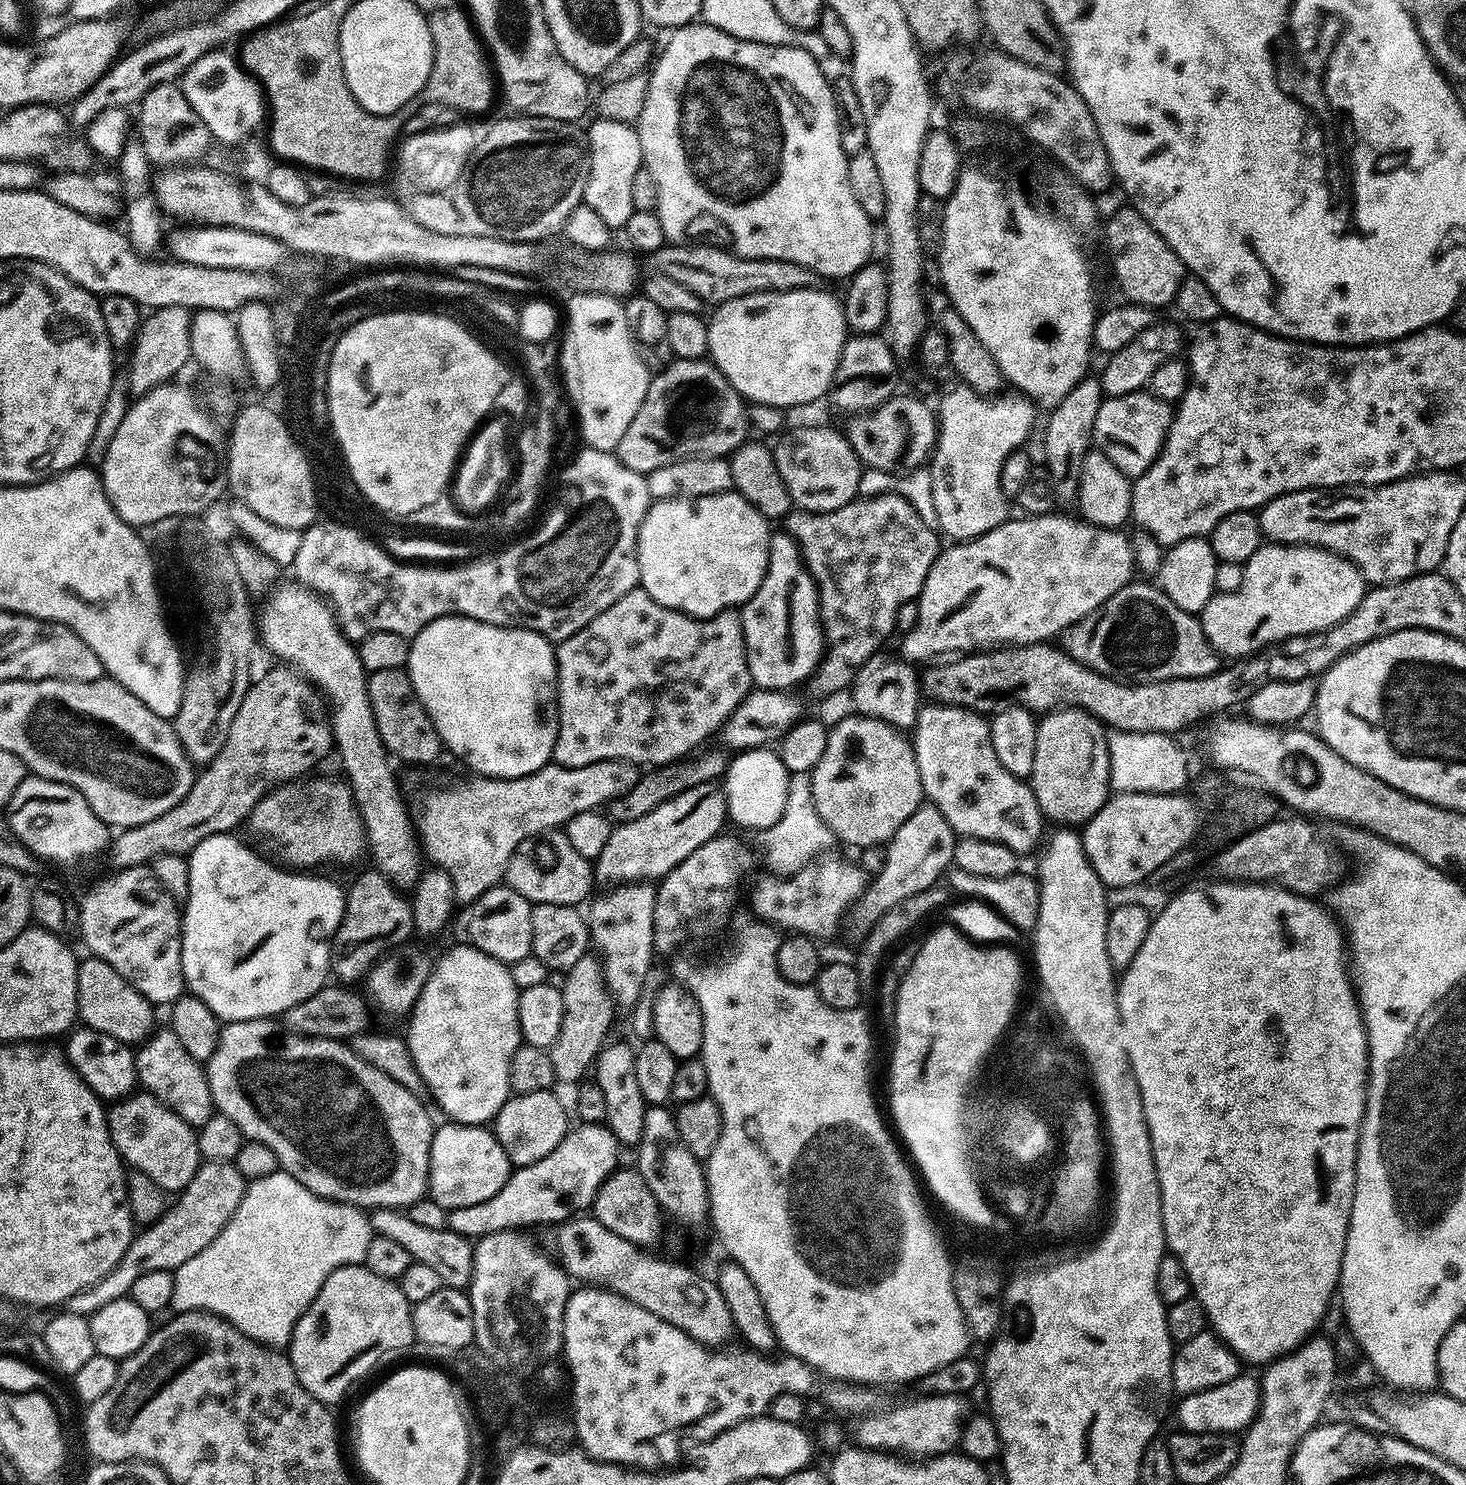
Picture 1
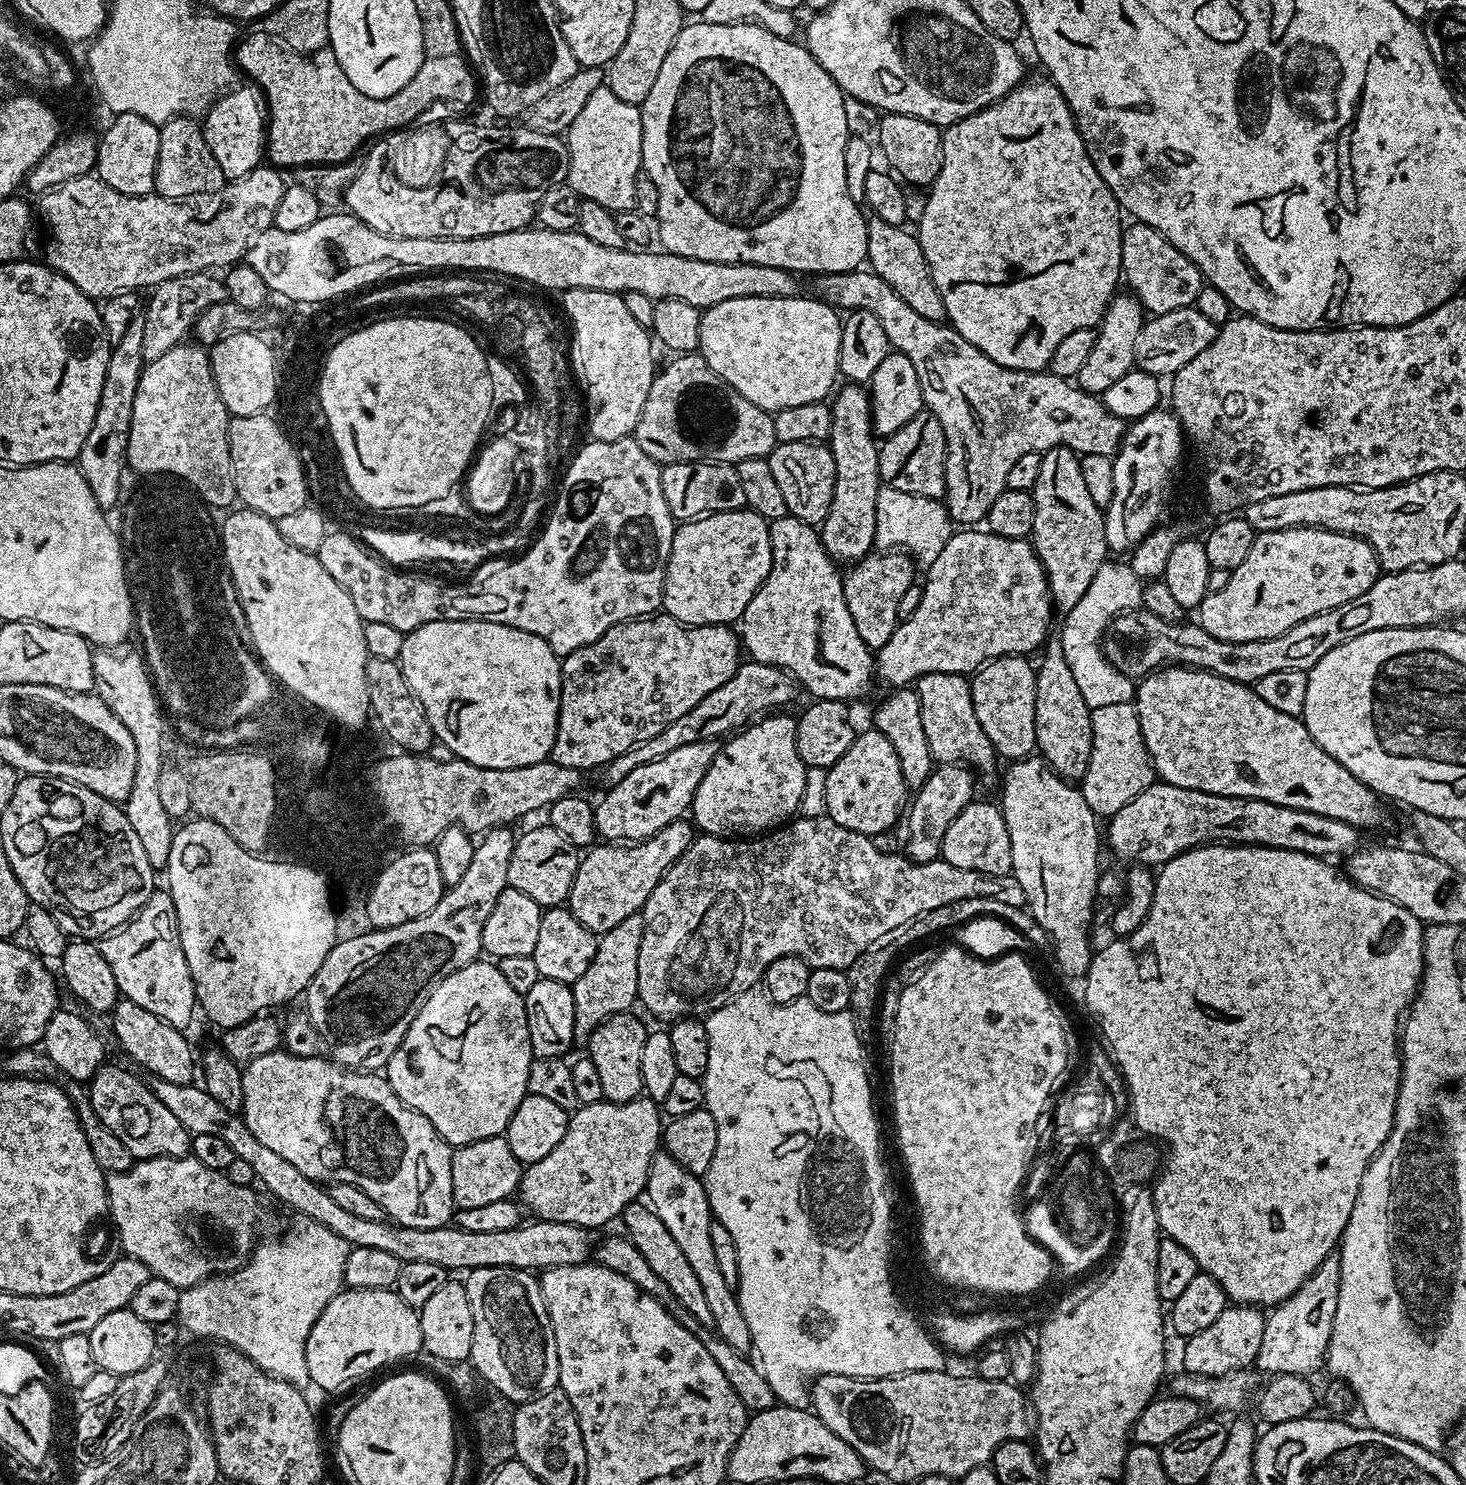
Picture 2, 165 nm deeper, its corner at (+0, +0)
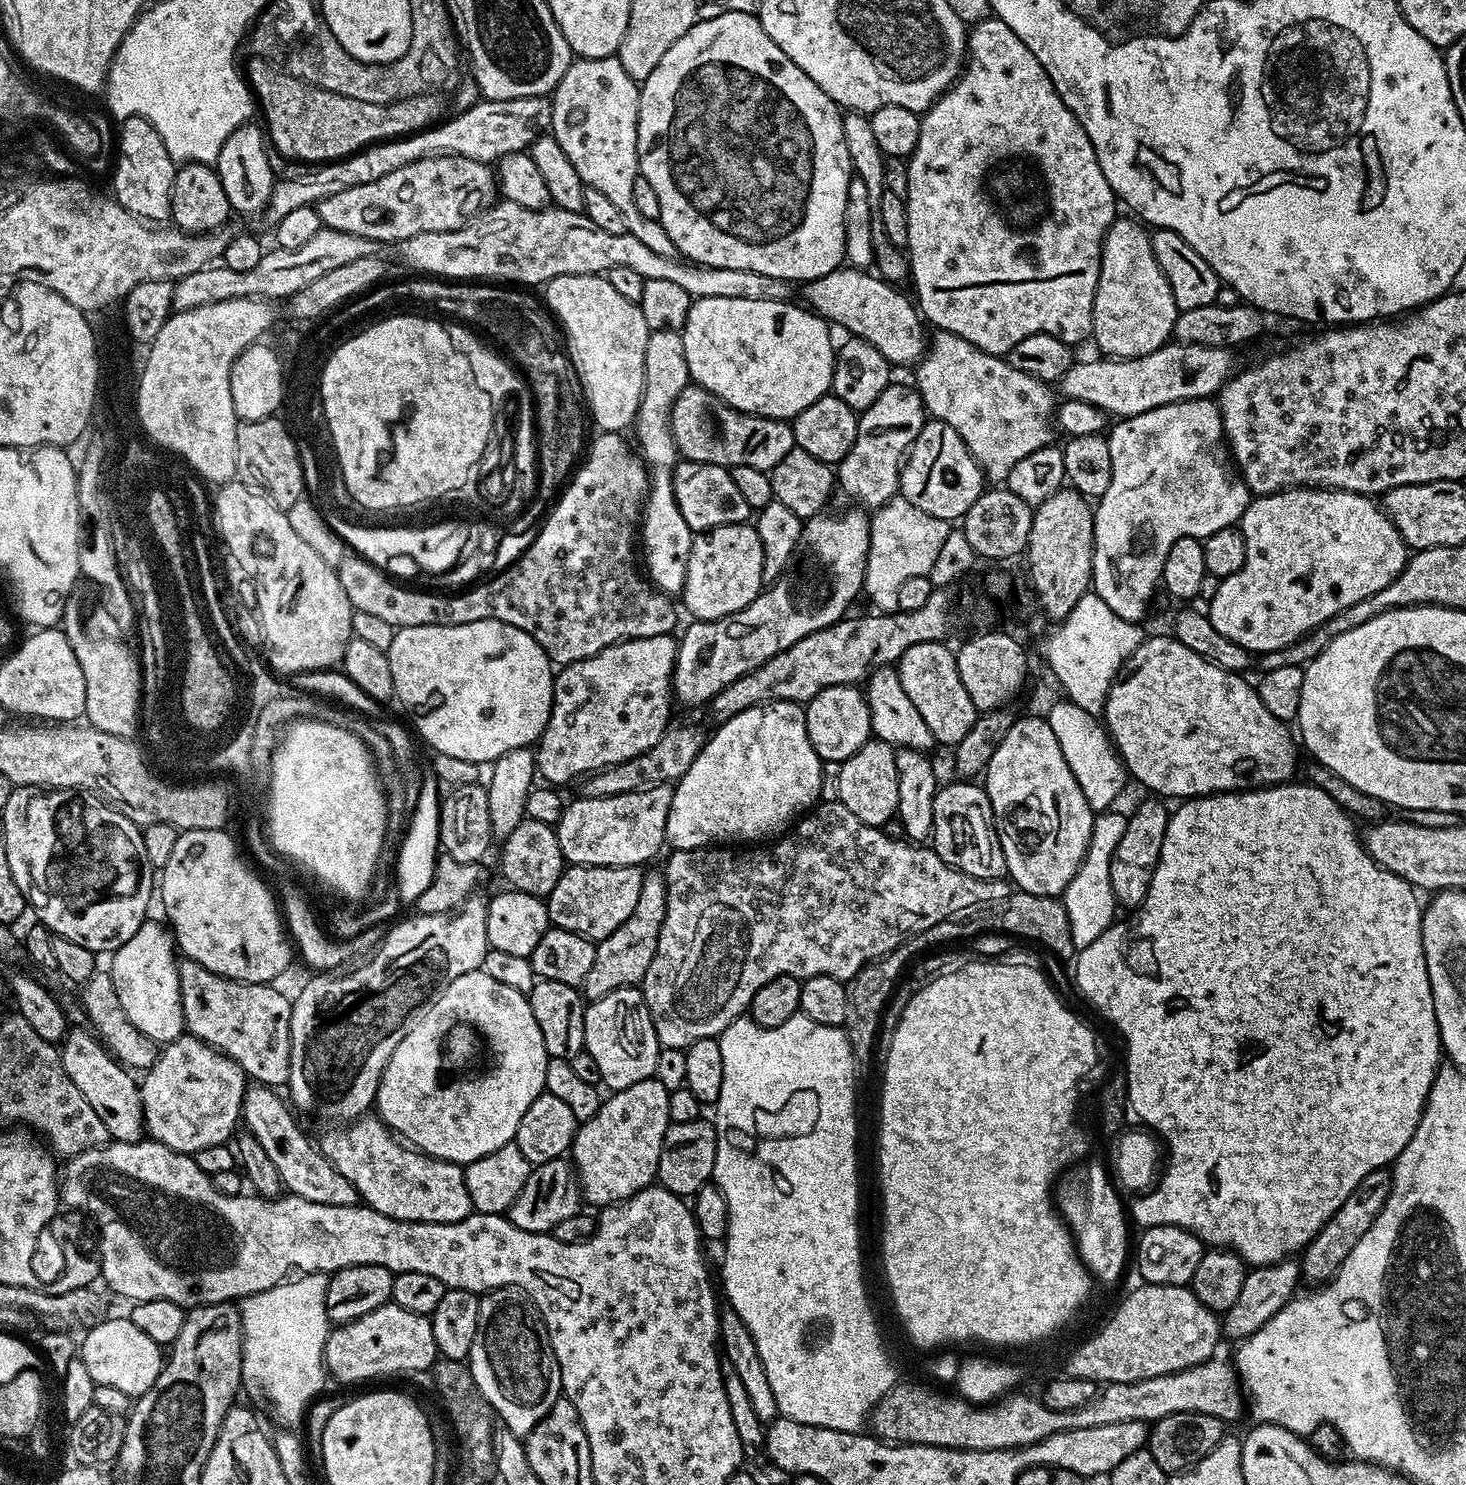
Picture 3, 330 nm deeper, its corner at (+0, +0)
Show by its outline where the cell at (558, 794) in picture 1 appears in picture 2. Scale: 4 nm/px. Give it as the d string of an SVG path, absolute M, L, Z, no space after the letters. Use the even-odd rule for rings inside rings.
M749 659L747 662L741 663L734 678L729 678L725 684L718 686L718 690L714 690L714 694L706 694L706 698L702 698L702 702L698 702L698 706L694 706L694 710L686 710L686 714L682 714L682 718L678 718L678 722L670 722L670 726L666 726L666 730L662 730L662 734L658 734L653 740L639 744L637 748L631 748L626 754L611 760L603 769L604 776L608 779L607 783L614 785L622 782L622 778L626 778L626 774L630 774L630 770L651 760L662 758L666 754L670 754L670 750L678 750L678 746L690 746L690 742L702 742L703 740L719 741L729 734L743 729L753 718L771 713L773 710L783 709L780 707L790 703L795 698L796 692L798 693L798 685L789 672Z

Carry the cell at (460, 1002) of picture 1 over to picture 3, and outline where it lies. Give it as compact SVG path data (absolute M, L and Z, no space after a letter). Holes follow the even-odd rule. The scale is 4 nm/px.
M479 970L470 974L462 974L458 978L454 978L454 982L450 982L447 988L437 995L436 999L428 1005L424 1015L406 1034L406 1038L402 1038L402 1042L398 1042L398 1046L391 1058L388 1059L388 1065L384 1068L380 1079L380 1085L376 1091L374 1112L401 1141L407 1142L411 1147L439 1160L448 1160L451 1164L467 1166L478 1158L482 1158L486 1154L494 1154L494 1150L515 1141L518 1122L522 1122L522 1114L526 1114L530 1102L534 1102L534 1098L538 1098L541 1092L545 1091L546 1066L549 1059L546 1046L542 1042L542 1030L538 1030L538 1022L534 1022L534 1014L530 1010L528 997L525 993L510 990L510 986L502 986L502 982L494 982L494 978L490 978L490 974Z

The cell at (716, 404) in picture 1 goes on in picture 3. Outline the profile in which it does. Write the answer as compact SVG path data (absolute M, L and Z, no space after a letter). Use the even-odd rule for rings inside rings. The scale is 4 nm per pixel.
M689 383L688 387L682 390L682 394L678 394L670 414L670 426L676 451L683 459L717 464L729 470L734 466L754 466L754 470L771 473L772 468L778 466L778 462L782 462L782 458L786 458L786 454L790 454L792 448L797 447L789 421L739 412L737 408L732 408L714 394L710 394L710 390L694 383Z

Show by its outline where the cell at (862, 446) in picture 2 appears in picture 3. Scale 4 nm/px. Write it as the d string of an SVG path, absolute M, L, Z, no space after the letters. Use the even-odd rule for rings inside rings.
M848 506L845 512L832 512L821 514L819 516L809 516L803 521L800 529L800 537L796 543L796 551L784 573L776 580L771 581L761 591L760 595L754 598L754 602L750 602L750 606L746 606L742 610L738 610L734 614L730 614L726 618L718 618L717 620L696 620L692 625L681 631L678 636L676 646L676 665L672 671L672 694L677 705L685 704L688 708L696 708L699 704L707 705L722 690L726 690L726 686L730 686L730 682L734 682L738 678L742 678L746 674L753 672L758 666L762 666L770 658L774 658L774 654L782 654L790 646L794 646L794 642L802 642L802 638L806 638L810 634L814 634L818 630L822 630L826 626L830 626L834 622L845 619L848 607L859 597L864 590L864 575L866 574L866 562L870 554L870 526L872 521L869 513L860 506Z

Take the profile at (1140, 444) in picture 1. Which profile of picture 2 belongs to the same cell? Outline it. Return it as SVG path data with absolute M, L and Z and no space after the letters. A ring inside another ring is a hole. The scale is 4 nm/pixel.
M857 270L855 272L830 272L827 274L816 274L811 277L812 288L819 299L829 303L837 310L855 310L857 308L865 308L870 310L870 314L874 314L874 318L878 318L878 322L882 322L882 330L886 330L886 338L889 345L895 351L908 355L910 362L913 363L917 370L918 378L921 382L922 394L924 395L924 408L933 412L938 418L938 422L944 431L946 438L946 458L944 459L944 477L946 478L946 486L944 487L943 502L944 507L948 510L948 517L960 526L976 526L976 524L985 519L990 510L990 506L994 506L994 498L998 498L998 494L1002 494L1007 488L1006 474L1010 474L1010 469L1014 466L1014 462L1018 462L1018 458L1022 458L1022 454L1030 454L1031 452L1046 453L1051 448L1065 447L1072 448L1080 456L1086 454L1102 454L1103 456L1115 457L1120 451L1120 445L1124 442L1126 433L1126 421L1118 418L1114 414L1110 414L1110 410L1106 410L1103 399L1099 395L1085 392L1083 388L1077 386L1072 380L1064 380L1060 376L1055 376L1050 371L1042 372L1019 372L1013 368L1003 368L998 362L994 362L986 354L982 354L982 350L978 350L970 342L966 342L966 338L962 338L962 334L958 334L947 323L939 320L927 320L922 318L922 314L918 314L910 306L906 306L906 302L902 302L902 298L898 298L898 294L894 294L894 290L890 290L890 286L886 282L882 282L882 278L878 278L878 274L871 270Z

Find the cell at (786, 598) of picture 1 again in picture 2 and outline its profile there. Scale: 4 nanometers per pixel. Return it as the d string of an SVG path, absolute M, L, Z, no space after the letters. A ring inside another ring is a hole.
M791 514L771 521L772 565L770 574L762 586L750 598L750 606L738 621L738 635L742 648L751 659L766 666L789 672L801 689L804 688L816 700L842 700L853 702L874 680L874 652L862 642L850 610L846 610L844 582L841 573L836 573L837 561L824 549L819 531L813 525L802 522Z

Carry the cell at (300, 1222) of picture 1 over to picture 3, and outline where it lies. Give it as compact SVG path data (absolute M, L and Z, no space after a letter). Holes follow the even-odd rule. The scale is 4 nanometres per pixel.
M306 1272L285 1280L283 1284L276 1284L270 1290L243 1297L238 1304L244 1335L244 1361L240 1367L243 1387L261 1388L265 1398L272 1403L277 1422L288 1430L299 1429L305 1423L310 1405L325 1391L324 1347L330 1331L326 1314L327 1289L328 1276L325 1273Z

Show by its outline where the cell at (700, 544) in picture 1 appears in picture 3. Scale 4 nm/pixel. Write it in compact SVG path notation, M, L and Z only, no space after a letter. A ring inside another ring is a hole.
M751 523L727 524L693 535L682 593L682 599L692 618L726 618L750 606L750 602L754 602L754 598L760 595L764 583L762 538L758 538Z

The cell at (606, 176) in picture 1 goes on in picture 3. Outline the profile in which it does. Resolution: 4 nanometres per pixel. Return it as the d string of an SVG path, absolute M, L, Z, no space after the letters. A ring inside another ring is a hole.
M616 55L589 60L573 59L550 96L552 102L550 135L558 142L558 146L562 146L562 150L566 150L566 158L570 158L574 170L578 170L578 178L582 178L584 185L606 194L606 198L610 198L610 202L614 202L614 206L622 210L622 218L626 218L628 235L638 238L638 242L643 242L645 246L650 246L654 254L671 256L674 245L670 234L666 234L659 220L646 218L646 214L641 214L638 206L634 206L634 182L640 170L640 159L636 149L640 89L641 85L632 80L630 74L626 74L626 70L622 70L622 62Z

